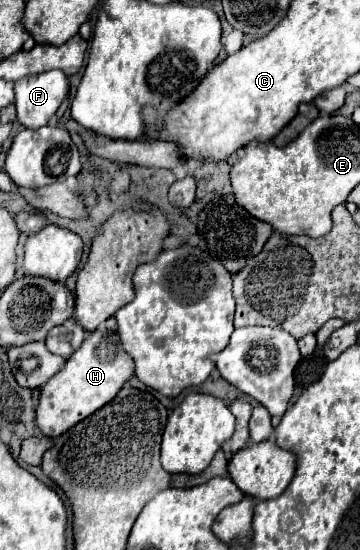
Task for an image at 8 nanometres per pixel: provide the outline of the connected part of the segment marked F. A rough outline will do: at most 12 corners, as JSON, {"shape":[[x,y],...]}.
{"shape":[[60,70],[16,82],[18,122],[40,128],[68,96]]}

